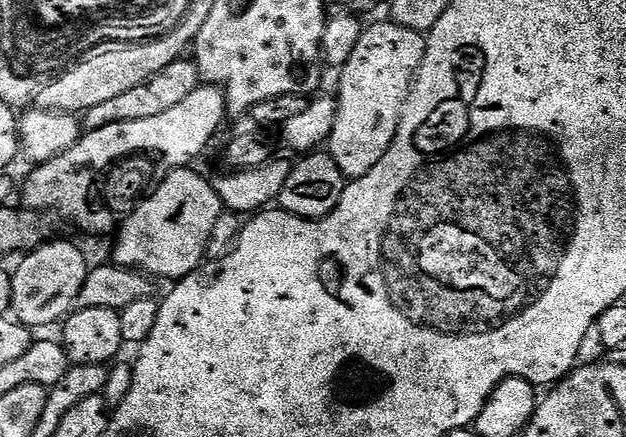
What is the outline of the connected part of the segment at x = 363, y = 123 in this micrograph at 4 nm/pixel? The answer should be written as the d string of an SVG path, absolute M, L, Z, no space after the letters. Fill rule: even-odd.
M394 22L386 23L368 23L364 27L357 46L353 46L353 54L349 54L349 62L338 73L339 96L329 137L329 154L347 178L369 174L389 150L407 106L415 73L427 53L424 33Z

